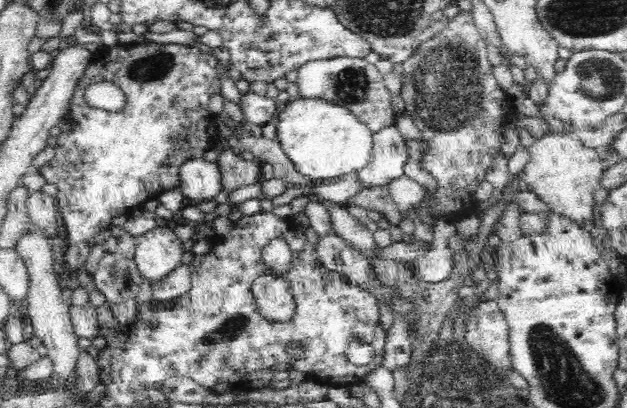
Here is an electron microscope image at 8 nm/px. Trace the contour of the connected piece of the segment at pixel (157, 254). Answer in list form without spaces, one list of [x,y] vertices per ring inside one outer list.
[[[156,227],[136,237],[134,262],[142,277],[150,284],[163,281],[183,262],[182,241],[168,227]]]

